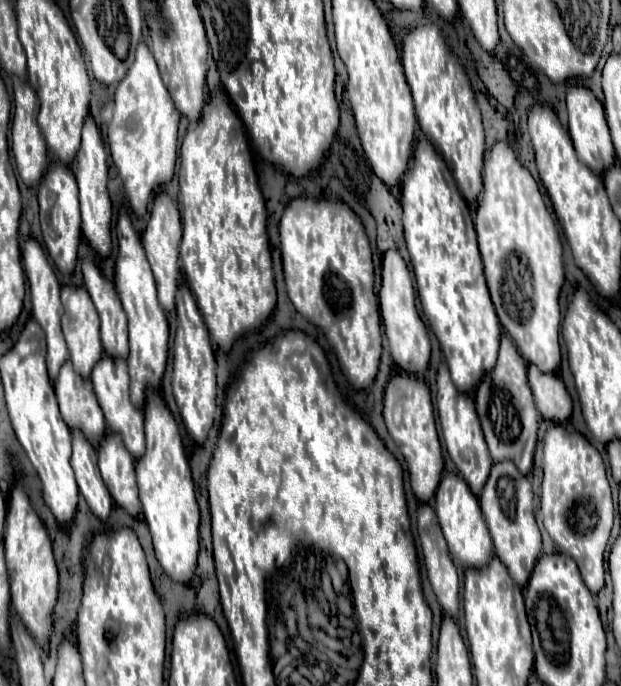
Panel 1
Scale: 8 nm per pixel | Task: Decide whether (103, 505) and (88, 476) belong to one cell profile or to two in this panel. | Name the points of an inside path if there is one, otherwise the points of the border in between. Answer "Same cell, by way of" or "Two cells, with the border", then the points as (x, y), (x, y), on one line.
Same cell, by way of (105, 501)

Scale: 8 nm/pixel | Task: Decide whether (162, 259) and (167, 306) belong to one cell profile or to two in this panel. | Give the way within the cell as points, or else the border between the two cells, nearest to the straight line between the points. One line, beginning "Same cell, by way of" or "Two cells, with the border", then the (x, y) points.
Same cell, by way of (172, 275)

